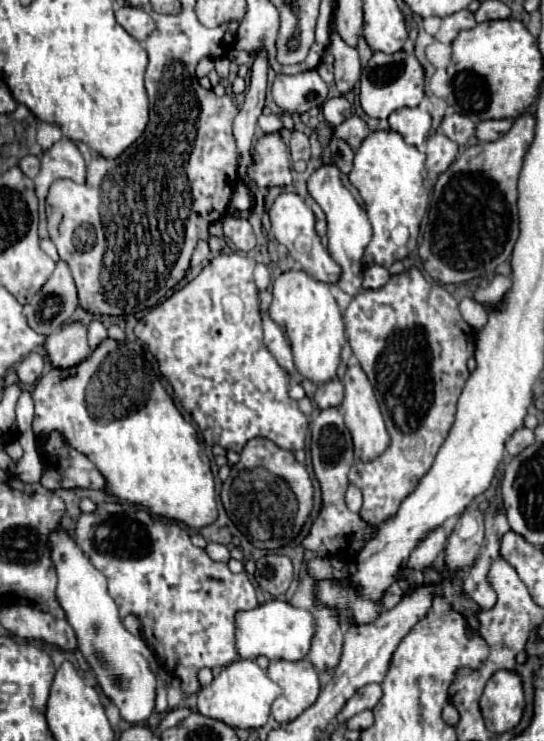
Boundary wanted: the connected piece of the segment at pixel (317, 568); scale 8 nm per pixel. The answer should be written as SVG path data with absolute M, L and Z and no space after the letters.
M315 557L309 561L309 573L313 575L313 579L325 579L325 577L333 577L333 569L327 557Z

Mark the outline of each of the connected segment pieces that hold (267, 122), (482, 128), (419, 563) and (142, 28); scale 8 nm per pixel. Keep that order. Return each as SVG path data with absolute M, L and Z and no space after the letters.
M261 115L259 117L259 127L265 133L271 133L271 131L281 131L283 129L283 123L275 115Z
M501 119L501 121L481 121L475 129L475 137L477 141L495 141L499 139L503 133L507 133L507 129L511 127L513 119Z
M443 527L431 531L431 533L419 543L419 547L413 551L413 555L411 555L411 559L409 559L409 567L411 567L411 569L427 569L427 567L437 559L437 555L443 551L445 541L447 541L447 537L445 537Z
M125 5L125 7L117 9L115 19L139 43L143 43L149 37L149 33L155 29L153 19L145 11L141 11L137 7L131 7L131 5Z

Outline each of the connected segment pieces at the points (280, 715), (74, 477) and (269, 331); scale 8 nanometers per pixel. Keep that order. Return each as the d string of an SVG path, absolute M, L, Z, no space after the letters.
M307 659L271 661L267 675L283 689L283 693L271 705L271 715L281 725L291 723L295 717L299 717L307 707L315 703L319 695L319 679Z
M51 433L51 437L39 441L39 445L39 457L45 467L41 483L47 489L105 489L105 477L101 471L97 471L85 455L69 447L59 433Z
M263 301L261 317L263 317L263 333L265 333L265 345L267 345L267 349L269 349L271 355L277 359L277 363L291 375L291 373L295 371L293 357L291 357L291 345L289 345L285 333L281 331L281 327L275 325L275 323L269 319L267 303L265 303L265 301Z

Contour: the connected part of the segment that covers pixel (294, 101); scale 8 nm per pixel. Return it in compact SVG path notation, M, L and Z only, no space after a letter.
M315 69L297 75L277 75L273 81L273 101L285 113L303 113L311 107L321 107L327 93L329 85Z

